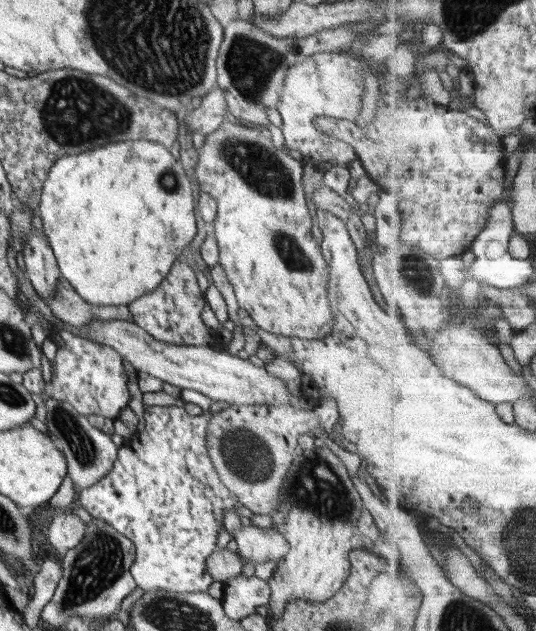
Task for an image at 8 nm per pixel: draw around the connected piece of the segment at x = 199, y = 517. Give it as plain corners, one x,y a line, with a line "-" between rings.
145,406
144,429
126,440
125,452
118,456
110,474
80,492
80,505
134,543
135,560
130,568
136,585
144,591
207,592
213,577
207,570
207,557
217,549
218,532
224,525
224,511
242,507
222,485
207,450
207,425
210,412
189,414
178,406

